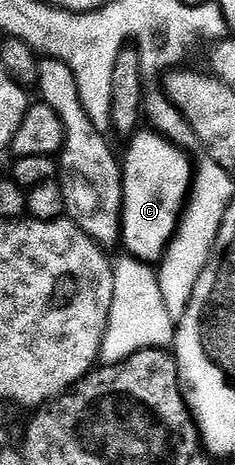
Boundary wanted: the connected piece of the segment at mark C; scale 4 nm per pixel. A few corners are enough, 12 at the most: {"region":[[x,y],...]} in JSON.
{"region":[[138,131],[123,155],[120,244],[160,262],[195,172]]}

